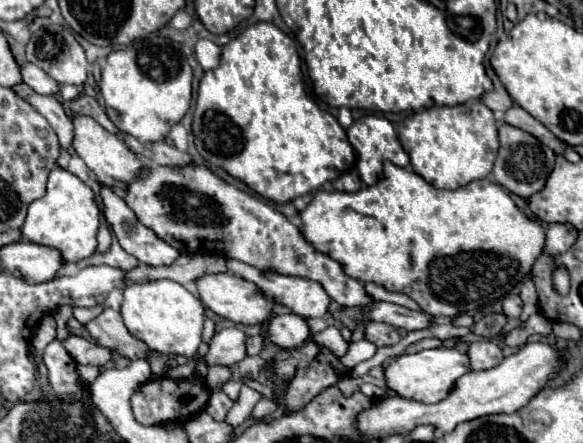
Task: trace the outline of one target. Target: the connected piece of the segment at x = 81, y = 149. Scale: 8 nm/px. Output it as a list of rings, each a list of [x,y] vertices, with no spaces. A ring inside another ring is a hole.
[[[72,112],[68,114],[72,118],[74,124],[74,140],[72,140],[72,148],[74,152],[86,162],[86,166],[96,174],[96,178],[100,180],[100,184],[106,186],[118,186],[118,188],[126,188],[126,184],[140,172],[140,168],[144,166],[144,162],[132,154],[126,144],[120,140],[120,136],[110,134],[108,130],[104,130],[100,124],[96,124],[96,120],[92,120],[90,116],[74,116]]]

